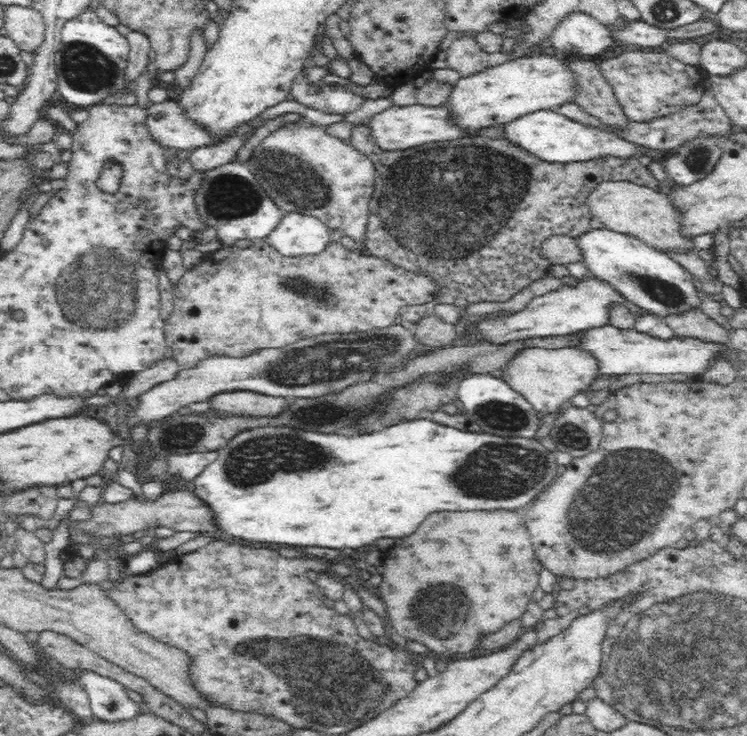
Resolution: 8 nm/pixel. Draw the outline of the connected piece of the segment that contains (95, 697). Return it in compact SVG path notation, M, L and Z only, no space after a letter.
M91 670L69 673L72 679L80 681L90 697L90 708L95 720L128 720L142 714L143 705L134 703L127 696L127 688L119 682L94 674Z

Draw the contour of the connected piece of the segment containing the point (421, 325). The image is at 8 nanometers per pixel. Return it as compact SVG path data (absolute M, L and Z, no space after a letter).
M436 314L420 319L412 330L419 345L442 348L457 338L456 326L446 323Z

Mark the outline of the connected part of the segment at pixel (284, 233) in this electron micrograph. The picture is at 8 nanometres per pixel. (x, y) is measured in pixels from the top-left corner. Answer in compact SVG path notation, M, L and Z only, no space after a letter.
M298 211L285 212L264 240L287 257L315 255L331 241L329 228L319 218Z

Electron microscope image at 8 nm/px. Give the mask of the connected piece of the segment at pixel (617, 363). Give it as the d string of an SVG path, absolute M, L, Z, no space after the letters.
M604 325L582 332L572 346L591 354L597 364L598 376L616 378L628 374L703 374L708 364L721 353L729 352L726 344L704 342L692 337L677 337L672 340L653 337L648 333L633 330L620 330Z

